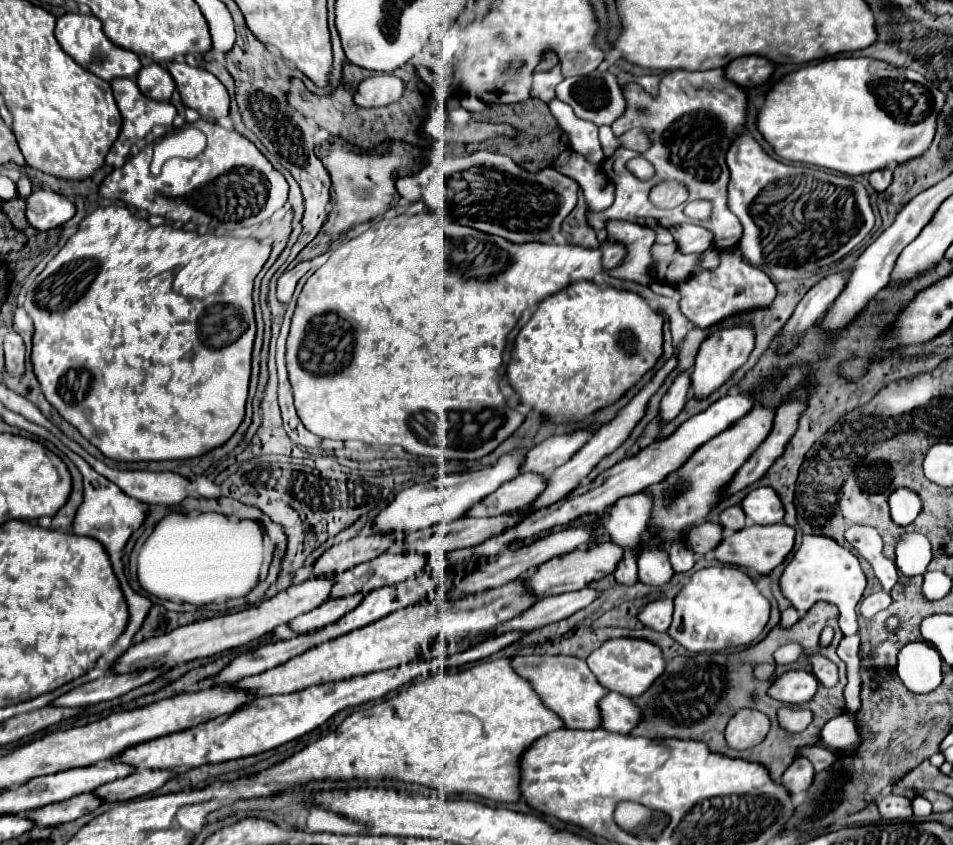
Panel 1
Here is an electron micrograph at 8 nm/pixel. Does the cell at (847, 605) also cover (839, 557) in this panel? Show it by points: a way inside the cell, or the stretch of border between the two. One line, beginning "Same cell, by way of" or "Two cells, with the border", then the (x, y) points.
Same cell, by way of (841, 581)

